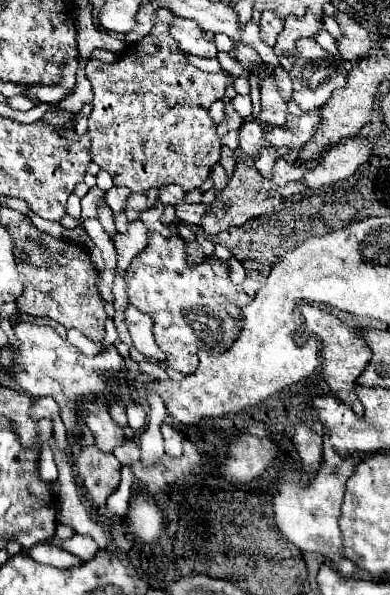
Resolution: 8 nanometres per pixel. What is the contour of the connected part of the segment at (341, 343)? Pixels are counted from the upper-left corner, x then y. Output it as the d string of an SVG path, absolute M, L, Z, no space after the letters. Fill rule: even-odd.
M302 304L300 306L300 314L304 316L304 322L308 326L310 332L316 332L316 336L322 342L322 364L324 364L324 380L328 382L332 394L336 398L340 398L344 404L348 404L356 414L364 414L364 406L360 404L360 400L356 398L354 386L358 380L358 374L364 370L364 366L370 362L372 354L368 350L368 344L358 336L358 332L350 326L346 326L342 320L338 320L334 314L318 308L318 306L310 306L310 304Z

